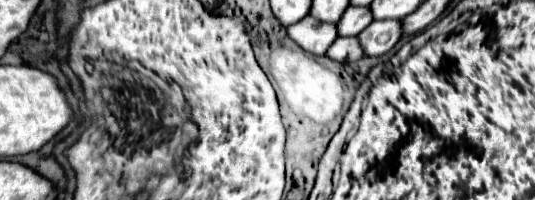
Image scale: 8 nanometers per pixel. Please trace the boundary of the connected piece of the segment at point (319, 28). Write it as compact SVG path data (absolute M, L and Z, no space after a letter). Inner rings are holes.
M306 16L300 22L288 26L288 34L306 52L324 56L326 50L330 48L330 42L334 42L334 38L338 38L338 28L336 28L336 24L318 22L316 18Z

